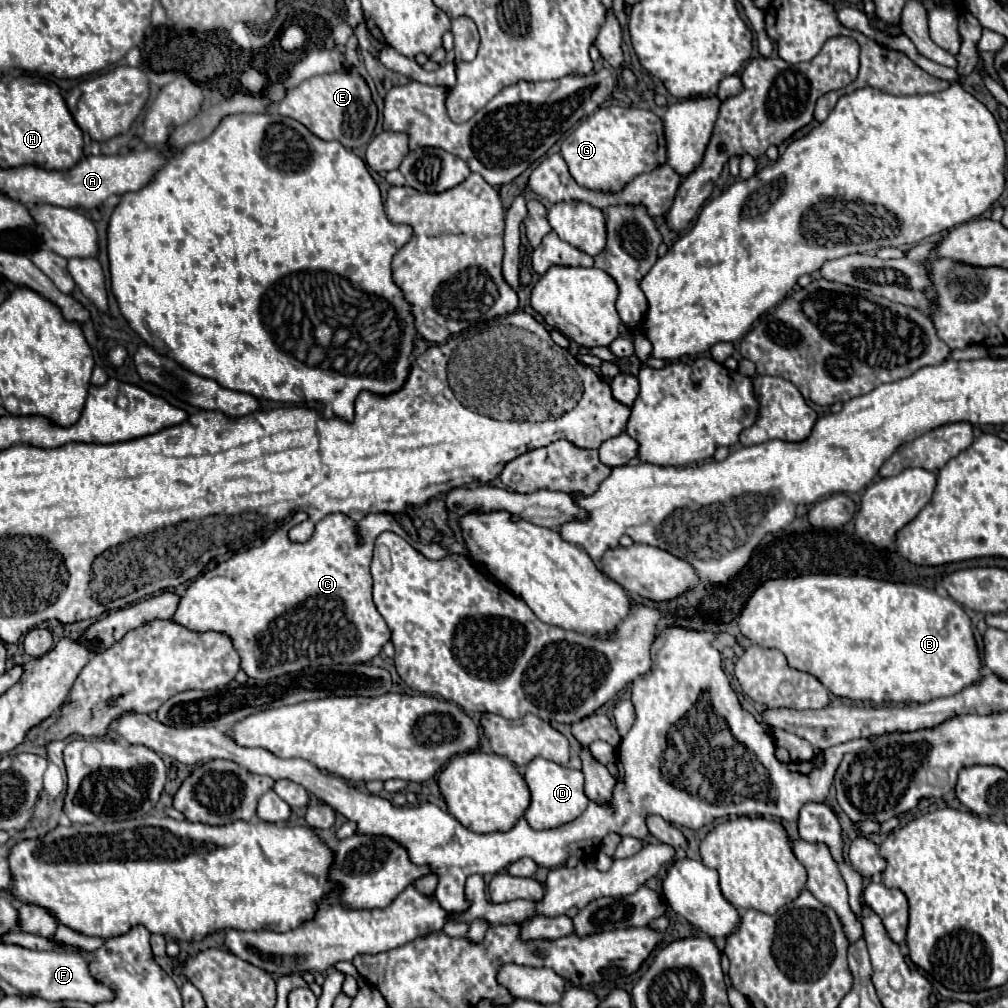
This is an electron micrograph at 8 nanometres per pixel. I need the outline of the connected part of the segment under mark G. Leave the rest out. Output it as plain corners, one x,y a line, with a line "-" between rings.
625,106
599,108
562,140
560,154
579,186
609,192
621,190
637,174
653,172
665,164
663,122
649,110

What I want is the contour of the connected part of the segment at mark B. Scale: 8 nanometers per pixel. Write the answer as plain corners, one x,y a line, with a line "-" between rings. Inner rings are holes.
809,574
805,578
781,578
777,582
765,582
765,586
759,586
753,592
753,598
749,598
745,610
739,618
741,632
753,642
763,648
777,648
787,656
789,666
813,674
829,692
841,698
849,698
853,702
873,702
875,706
881,706
885,702
901,704
901,702
929,702
941,696
953,696
961,692
965,686
971,686
973,682
981,680
981,658
977,640
973,636
973,626
965,610
953,602
953,598
943,598
935,590
915,584
895,584
885,580
875,580
867,576
843,576
843,574

